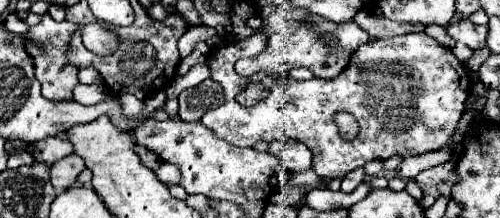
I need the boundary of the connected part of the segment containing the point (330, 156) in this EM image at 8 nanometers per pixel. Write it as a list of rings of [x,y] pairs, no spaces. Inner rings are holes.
[[[256,29],[252,37],[228,41],[210,53],[210,77],[222,85],[226,101],[212,113],[206,113],[202,123],[238,147],[294,137],[312,151],[312,169],[326,179],[342,177],[372,159],[384,161],[394,153],[408,157],[446,147],[454,139],[456,125],[464,113],[464,101],[470,95],[468,69],[458,63],[450,49],[420,31],[402,37],[374,39],[360,45],[352,55],[352,63],[332,81],[320,77],[296,81],[289,76],[255,74],[253,80],[261,81],[270,90],[268,99],[262,99],[252,107],[242,107],[236,101],[236,95],[248,85],[248,79],[236,75],[234,63],[240,57],[260,55],[264,47],[266,33]],[[340,111],[354,115],[358,121],[360,129],[352,141],[344,139],[334,123],[334,115]]]

